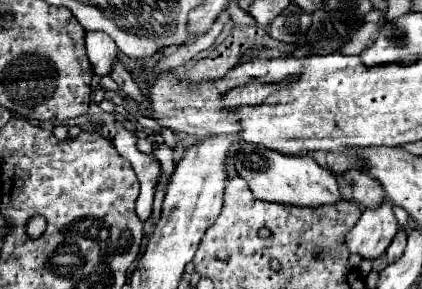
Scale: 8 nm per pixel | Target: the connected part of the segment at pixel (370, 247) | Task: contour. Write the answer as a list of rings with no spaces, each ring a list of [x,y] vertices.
[[[384,201],[378,209],[362,213],[360,221],[348,231],[346,245],[350,253],[358,253],[362,259],[378,259],[386,253],[398,231],[400,225],[392,213],[392,205]]]

